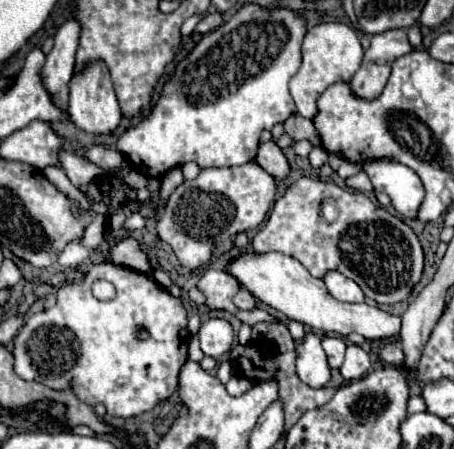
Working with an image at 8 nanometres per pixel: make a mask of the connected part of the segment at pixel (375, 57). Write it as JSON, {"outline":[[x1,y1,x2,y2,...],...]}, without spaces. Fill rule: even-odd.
{"outline":[[391,29,371,37,371,45,365,51,363,65,351,79,353,93,363,99,375,99,391,73,391,63,401,55,413,51,413,45,407,39,405,29]]}

